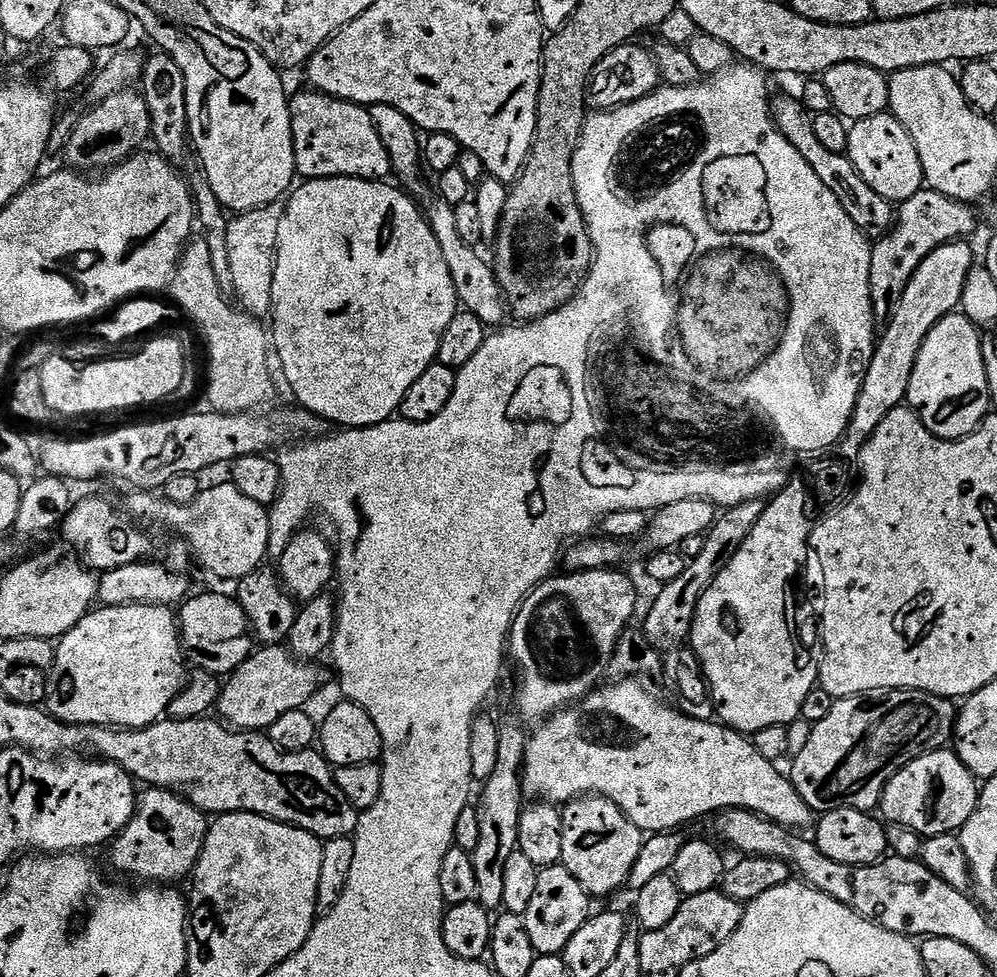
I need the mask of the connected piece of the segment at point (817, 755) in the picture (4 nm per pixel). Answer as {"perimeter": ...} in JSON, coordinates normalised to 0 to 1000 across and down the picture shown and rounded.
{"perimeter":[[[888,706],[842,713],[832,731],[814,742],[811,759],[793,779],[793,800],[815,832],[842,827],[878,832],[888,805],[901,788],[956,756],[960,732],[954,715],[932,708]]]}

